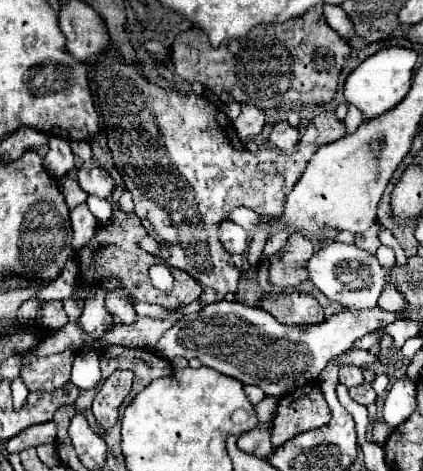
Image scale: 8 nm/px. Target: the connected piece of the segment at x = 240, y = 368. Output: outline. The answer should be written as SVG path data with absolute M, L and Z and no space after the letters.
M221 301L203 307L199 313L187 315L183 321L165 331L165 335L155 343L155 351L167 361L173 361L175 357L195 357L205 367L211 367L227 377L257 385L265 395L281 397L293 391L293 387L303 387L305 383L315 381L331 359L349 351L363 335L373 333L379 327L387 327L399 317L400 313L391 313L381 307L359 311L343 309L333 313L321 325L297 327L279 323L263 309Z

